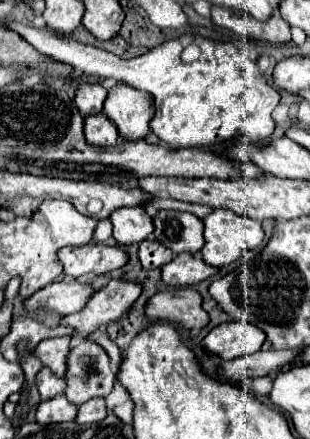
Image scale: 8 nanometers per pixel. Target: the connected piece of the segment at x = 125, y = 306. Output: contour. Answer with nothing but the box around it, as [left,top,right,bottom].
[60,279,142,339]

